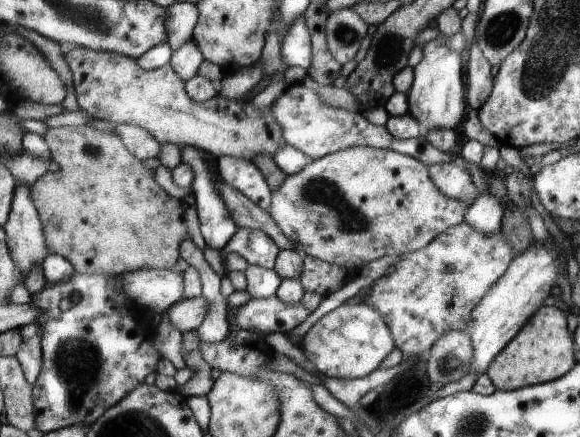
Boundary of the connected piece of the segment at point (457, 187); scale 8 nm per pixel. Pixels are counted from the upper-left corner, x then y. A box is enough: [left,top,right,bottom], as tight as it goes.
[430,161,479,208]

